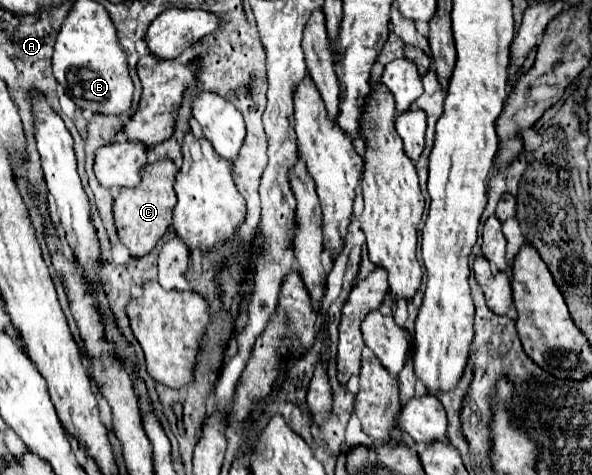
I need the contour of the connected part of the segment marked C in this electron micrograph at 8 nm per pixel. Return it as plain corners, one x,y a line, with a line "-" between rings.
164,158
156,160
154,164
148,164
142,172
140,186
134,188
122,188
118,198
114,200
114,220
118,228
118,238
124,246
128,246
132,256
144,256
150,254
160,238
168,232
170,220
172,220
172,208
176,206
176,192
174,192
174,180
180,168

